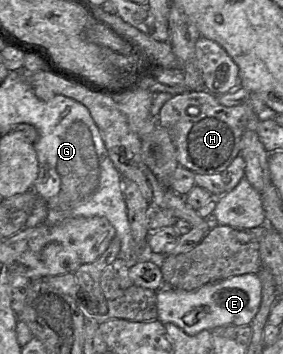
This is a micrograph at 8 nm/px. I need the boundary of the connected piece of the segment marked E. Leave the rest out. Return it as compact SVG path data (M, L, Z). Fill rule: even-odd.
M247 273L207 284L191 292L164 287L156 291L158 318L163 324L174 324L187 335L222 326L251 325L262 300L262 282L257 274Z

